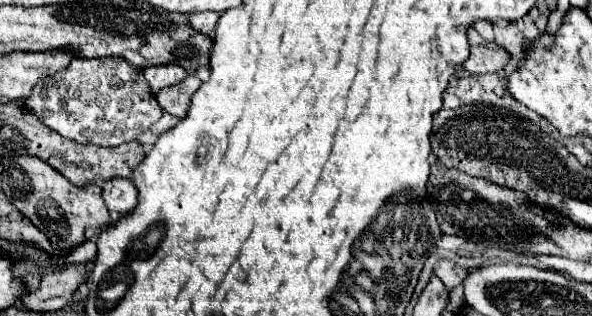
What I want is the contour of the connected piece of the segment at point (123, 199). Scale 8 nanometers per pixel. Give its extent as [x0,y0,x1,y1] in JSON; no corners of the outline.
[103,177,137,215]

